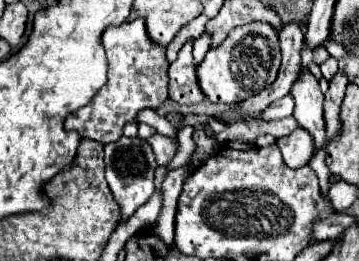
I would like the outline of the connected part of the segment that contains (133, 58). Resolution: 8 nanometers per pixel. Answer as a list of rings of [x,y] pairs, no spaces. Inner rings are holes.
[[[140,18],[120,26],[108,26],[102,34],[102,44],[110,50],[108,82],[96,92],[90,104],[66,116],[64,128],[76,130],[82,138],[110,144],[122,136],[124,124],[134,122],[140,110],[158,108],[168,98],[168,62],[164,56],[166,50],[152,44]]]

